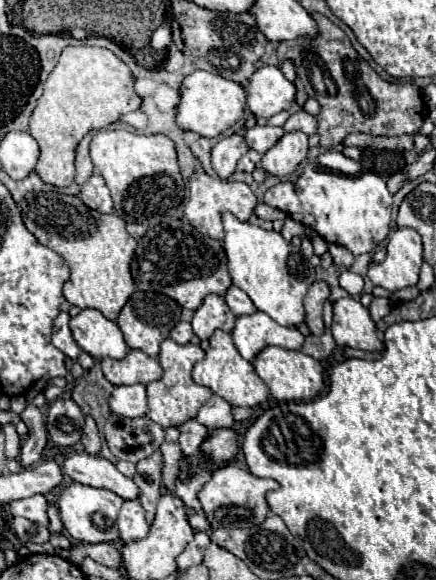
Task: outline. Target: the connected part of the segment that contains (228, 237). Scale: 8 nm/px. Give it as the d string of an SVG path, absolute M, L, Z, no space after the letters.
M232 213L222 215L224 251L228 257L228 273L232 283L240 287L256 305L258 311L270 315L278 325L298 325L304 321L302 299L314 283L314 269L310 261L286 241L278 231L266 231L250 221L238 221Z

